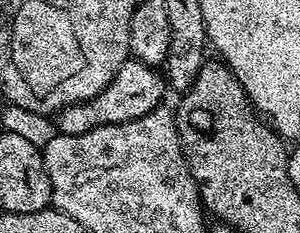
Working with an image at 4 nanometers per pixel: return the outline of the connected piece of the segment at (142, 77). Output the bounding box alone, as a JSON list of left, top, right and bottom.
[55,60,167,134]

